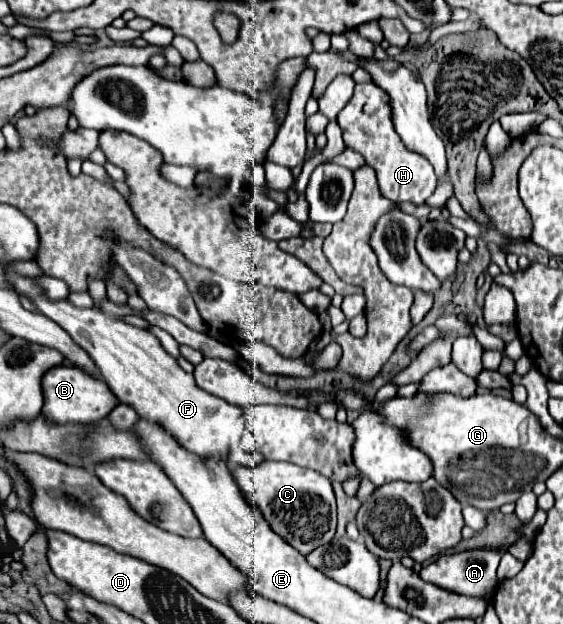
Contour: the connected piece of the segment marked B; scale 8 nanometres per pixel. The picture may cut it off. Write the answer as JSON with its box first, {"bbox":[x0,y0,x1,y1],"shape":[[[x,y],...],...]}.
{"bbox":[42,366,116,424],"shape":[[[54,366],[42,376],[42,394],[44,406],[42,416],[52,424],[88,424],[102,420],[116,404],[116,396],[110,392],[108,384],[88,376],[86,372],[72,368],[72,366]]]}

